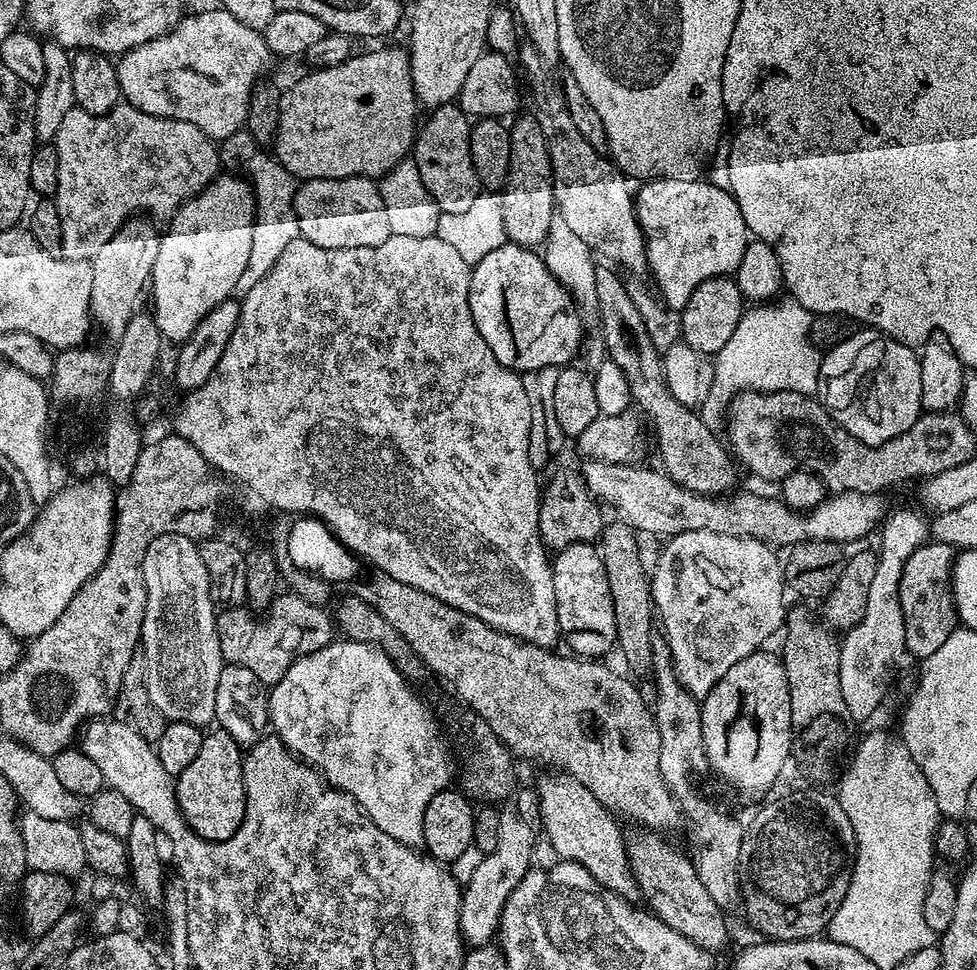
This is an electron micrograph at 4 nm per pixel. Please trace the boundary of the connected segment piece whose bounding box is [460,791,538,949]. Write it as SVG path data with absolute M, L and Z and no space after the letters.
M531 791L518 796L515 797L517 809L501 811L498 846L484 855L478 870L474 870L470 882L463 885L460 893L460 934L469 949L482 947L497 935L505 902L534 864L532 847L536 844L536 832L538 836L538 801Z

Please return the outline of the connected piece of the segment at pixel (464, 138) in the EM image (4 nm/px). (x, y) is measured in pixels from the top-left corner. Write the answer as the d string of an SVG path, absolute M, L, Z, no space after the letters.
M455 103L442 104L439 108L431 109L427 115L428 121L419 125L414 141L414 159L418 174L422 174L422 186L430 190L430 198L434 198L441 212L465 212L482 190L470 158L472 124Z

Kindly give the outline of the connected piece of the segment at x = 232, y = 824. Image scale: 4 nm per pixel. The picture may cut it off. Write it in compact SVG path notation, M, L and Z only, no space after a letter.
M223 730L215 731L212 733L209 731L205 735L202 750L198 750L198 758L194 758L194 762L190 762L190 766L186 766L186 770L182 770L182 774L175 777L176 797L180 812L190 828L207 840L225 840L234 835L244 817L244 779L242 778L244 757L240 744L234 742L230 734L226 734Z

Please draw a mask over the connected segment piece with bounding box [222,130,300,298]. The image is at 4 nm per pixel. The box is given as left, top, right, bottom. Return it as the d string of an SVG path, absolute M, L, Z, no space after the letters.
M246 130L230 134L222 141L222 152L225 157L237 156L244 167L243 175L252 186L254 197L254 219L252 222L252 237L250 238L250 262L246 262L246 270L242 270L242 278L238 278L235 290L237 297L243 298L274 266L278 254L290 246L290 242L299 237L300 231L296 225L296 215L292 209L292 199L296 196L298 181L280 164L280 161L268 156Z

